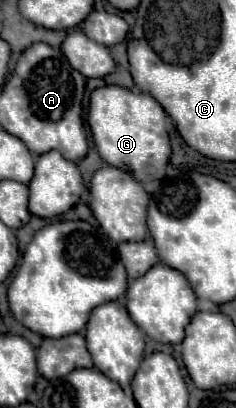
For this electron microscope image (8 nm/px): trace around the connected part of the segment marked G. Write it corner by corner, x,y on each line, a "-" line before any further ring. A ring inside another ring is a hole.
105,85
91,93
87,123
99,155
113,167
127,165
133,177
141,183
165,177
165,165
171,155
165,121
167,115
163,107
151,95
123,89
119,85

